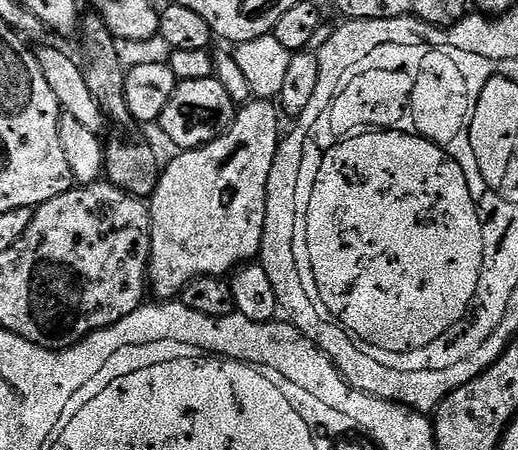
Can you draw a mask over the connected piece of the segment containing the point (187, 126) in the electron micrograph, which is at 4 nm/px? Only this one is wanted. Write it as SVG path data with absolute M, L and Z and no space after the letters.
M214 77L199 81L180 81L177 84L171 101L167 101L167 109L163 109L159 120L159 128L181 151L194 151L197 147L205 147L228 131L235 118L234 103L227 95L227 89Z

